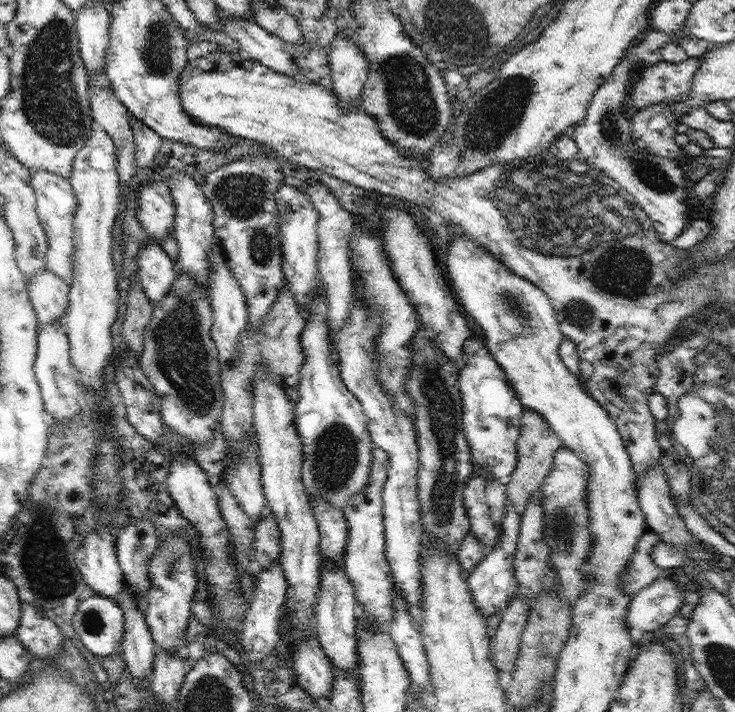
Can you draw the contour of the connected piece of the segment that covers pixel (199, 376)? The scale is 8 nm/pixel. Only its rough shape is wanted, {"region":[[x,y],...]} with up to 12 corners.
{"region":[[185,273],[152,312],[140,366],[161,416],[208,444],[224,391],[208,291]]}

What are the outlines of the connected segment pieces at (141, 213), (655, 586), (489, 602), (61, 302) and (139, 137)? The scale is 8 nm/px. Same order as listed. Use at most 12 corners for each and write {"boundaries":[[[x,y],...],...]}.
{"boundaries":[[[166,182],[134,197],[150,238],[173,234],[175,204]],[[658,578],[632,597],[628,628],[660,628],[684,605],[686,589]],[[507,508],[502,538],[467,578],[486,617],[503,613],[519,585],[514,553],[521,515]],[[44,268],[28,282],[37,326],[66,316],[69,283]],[[132,115],[137,168],[154,160],[165,140]]]}

